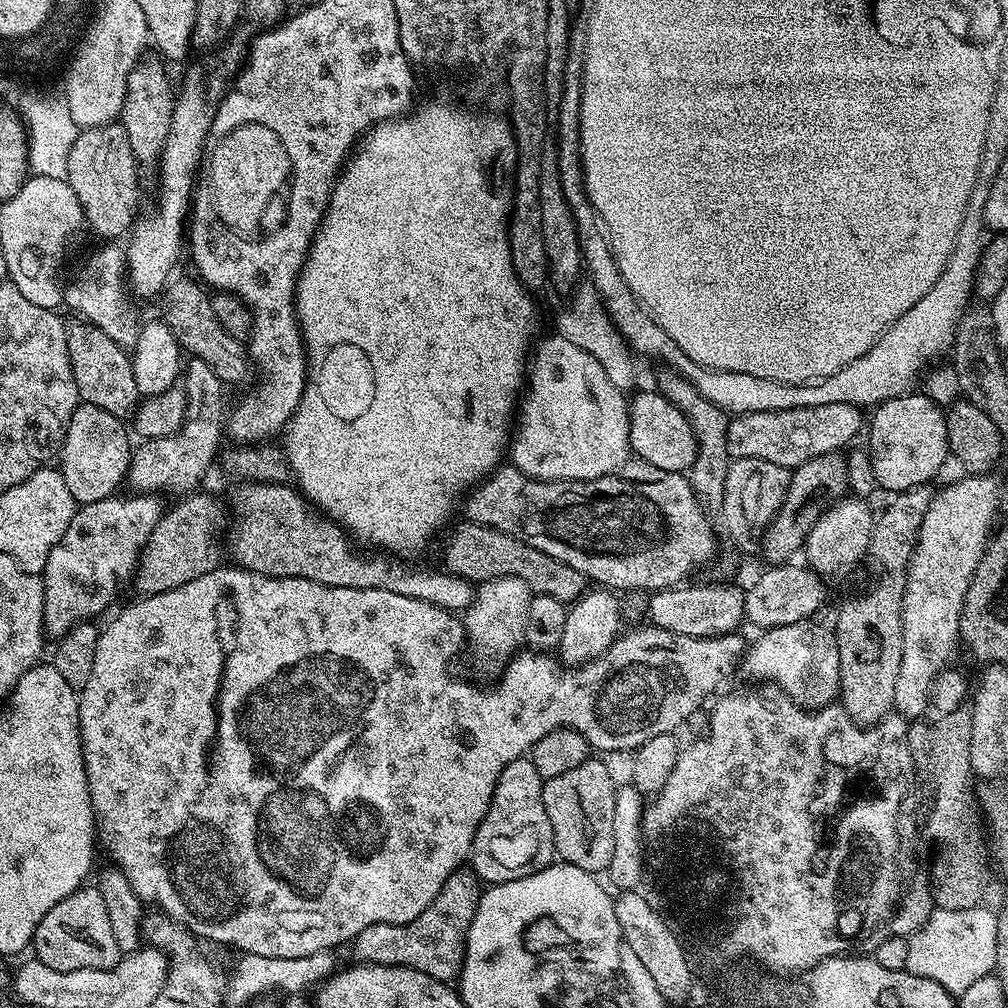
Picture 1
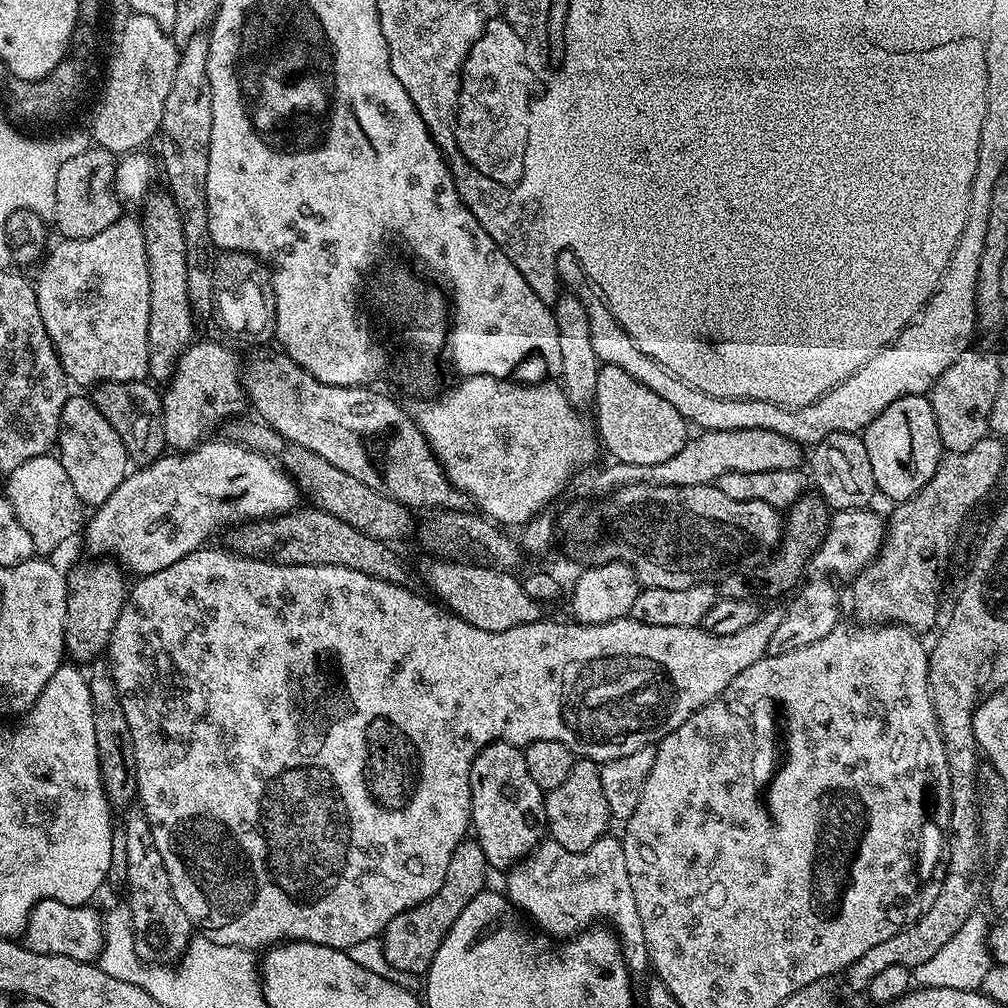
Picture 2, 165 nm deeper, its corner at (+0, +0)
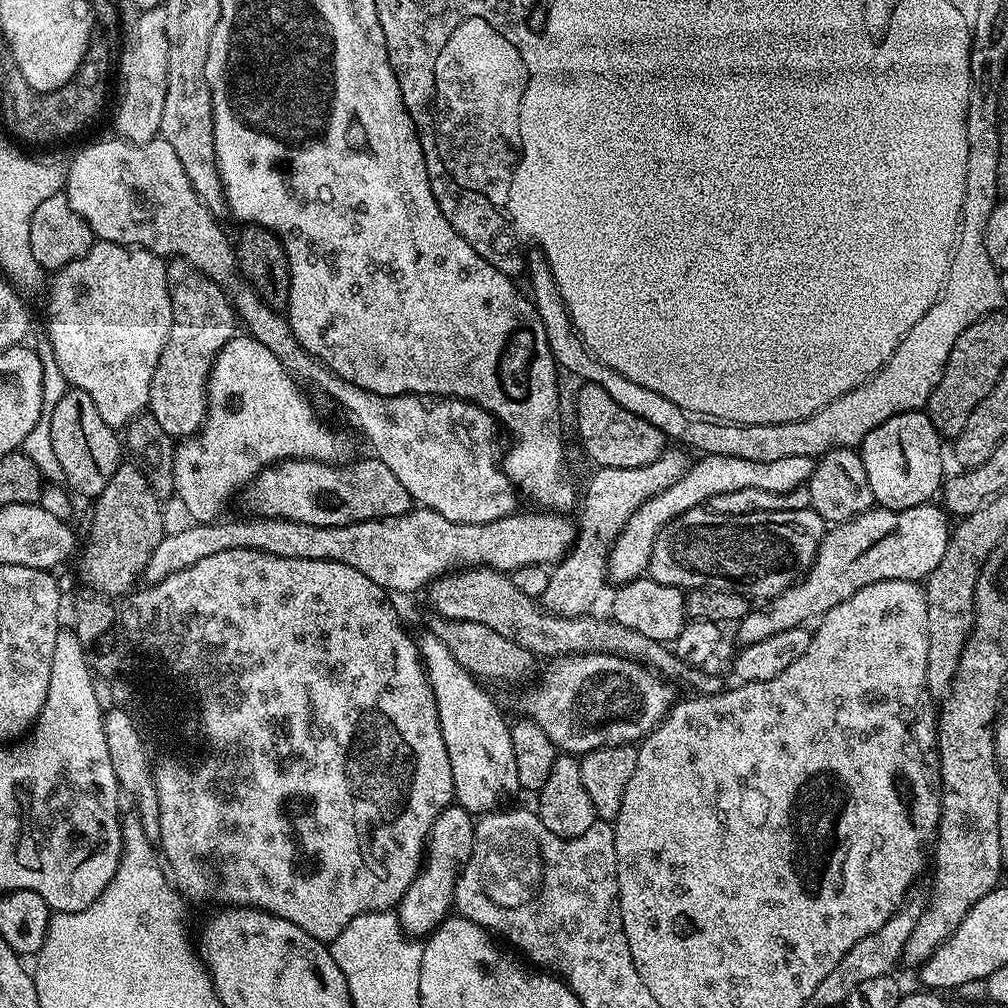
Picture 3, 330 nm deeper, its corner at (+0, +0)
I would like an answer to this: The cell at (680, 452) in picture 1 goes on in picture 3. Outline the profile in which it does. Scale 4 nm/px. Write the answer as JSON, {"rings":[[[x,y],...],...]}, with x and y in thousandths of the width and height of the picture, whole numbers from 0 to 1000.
{"rings":[[[582,379],[574,382],[576,385],[571,389],[571,427],[575,431],[575,438],[580,448],[588,456],[588,461],[596,464],[624,464],[625,462],[641,462],[649,458],[659,449],[661,434],[653,423],[647,423],[641,419],[641,415],[633,415],[633,411],[625,411],[625,407],[619,407],[595,381]]]}

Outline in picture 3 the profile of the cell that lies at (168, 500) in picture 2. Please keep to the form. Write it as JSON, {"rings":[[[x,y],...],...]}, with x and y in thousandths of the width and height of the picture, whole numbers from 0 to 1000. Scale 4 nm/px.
{"rings":[[[366,454],[366,456],[357,456],[354,458],[350,464],[341,464],[345,462],[338,462],[337,460],[321,460],[318,456],[279,456],[275,459],[269,460],[266,464],[261,464],[259,468],[256,469],[253,476],[250,477],[249,480],[246,481],[245,484],[241,485],[240,493],[242,492],[242,500],[247,504],[247,509],[253,510],[255,513],[262,512],[271,512],[272,514],[280,514],[281,516],[291,516],[292,518],[304,518],[308,522],[315,522],[316,524],[330,524],[331,522],[343,522],[344,520],[350,520],[351,518],[363,518],[364,516],[381,516],[385,512],[398,512],[399,510],[403,510],[404,508],[409,507],[411,503],[411,497],[409,491],[403,486],[403,482],[399,482],[399,478],[395,478],[395,473],[392,472],[391,466],[387,466],[387,462],[383,462],[383,458],[379,458],[378,456],[374,456],[372,454]]]}

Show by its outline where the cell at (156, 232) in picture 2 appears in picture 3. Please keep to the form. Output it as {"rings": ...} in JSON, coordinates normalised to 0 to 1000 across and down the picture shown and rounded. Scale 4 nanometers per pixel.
{"rings":[[[184,258],[166,259],[172,319],[149,378],[146,404],[166,433],[193,433],[206,410],[206,372],[215,351],[236,329],[236,314],[222,289]]]}

